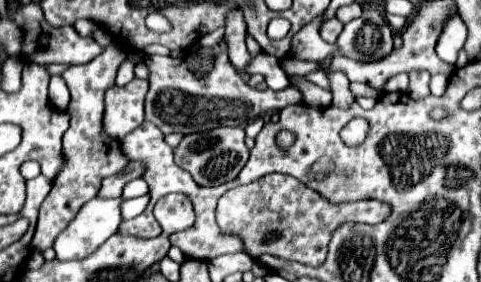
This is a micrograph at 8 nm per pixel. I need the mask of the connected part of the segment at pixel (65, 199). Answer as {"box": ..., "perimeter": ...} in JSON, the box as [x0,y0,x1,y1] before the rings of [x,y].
{"box":[32,45,130,251],"perimeter":[[[108,45],[100,57],[96,57],[90,63],[74,65],[62,73],[62,77],[68,83],[70,89],[70,129],[64,133],[64,147],[62,157],[64,163],[58,171],[58,175],[52,181],[52,189],[48,197],[42,203],[36,233],[32,247],[36,251],[44,251],[54,245],[56,237],[68,227],[68,223],[76,217],[80,207],[98,195],[102,179],[120,173],[130,163],[128,157],[122,153],[122,147],[118,139],[112,139],[106,135],[102,117],[104,117],[104,91],[114,85],[116,69],[126,59],[126,53],[122,49],[116,49],[114,45]]]}

